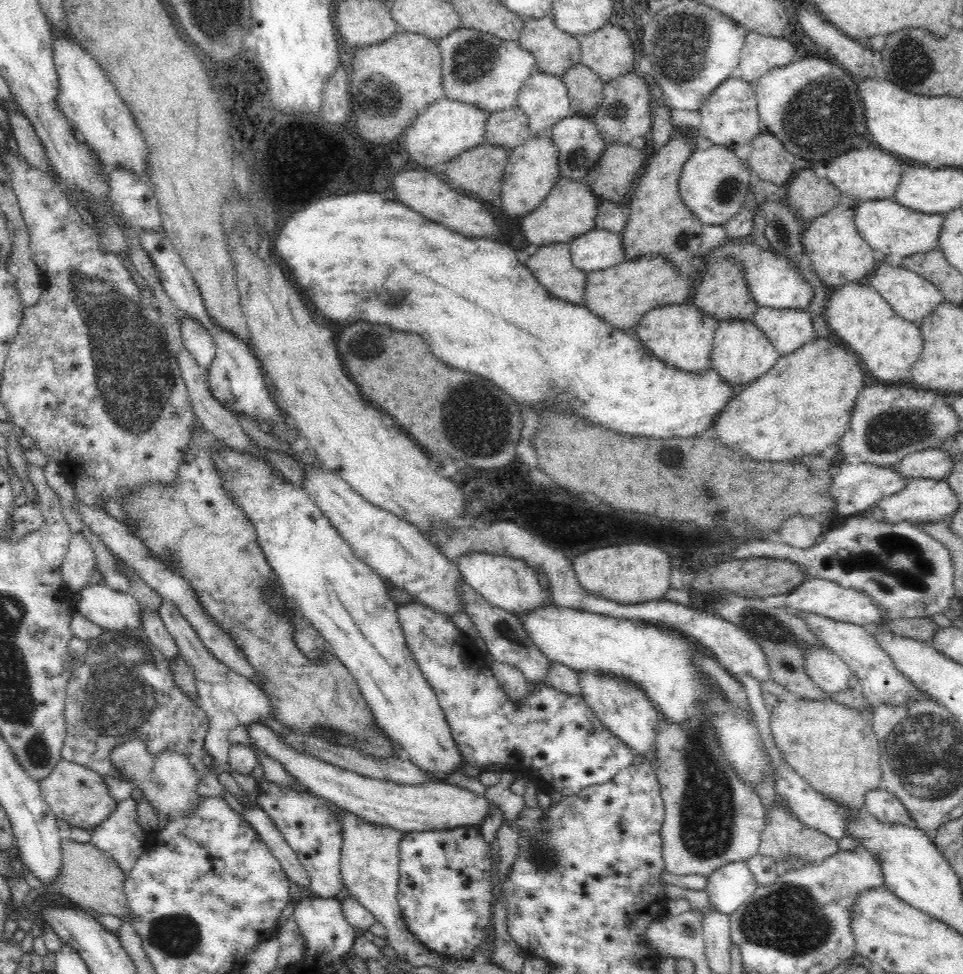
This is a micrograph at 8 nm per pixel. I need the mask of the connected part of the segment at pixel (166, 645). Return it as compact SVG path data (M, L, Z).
M141 607L140 620L149 641L156 645L156 648L159 648L164 659L168 662L177 659L175 656L180 655L179 648L176 646L172 635L166 630L162 619L156 613L148 611L146 607Z

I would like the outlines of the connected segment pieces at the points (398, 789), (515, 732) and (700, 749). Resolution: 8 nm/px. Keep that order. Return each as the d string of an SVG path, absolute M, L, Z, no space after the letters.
M262 723L247 725L249 737L258 750L285 766L296 781L310 793L325 798L336 807L346 810L364 821L400 830L404 833L448 830L456 827L474 827L480 830L484 817L491 812L485 796L442 781L429 781L417 786L406 786L368 778L334 766L315 756L296 751L278 733Z
M412 599L407 604L397 605L397 617L416 664L444 711L454 744L463 760L480 772L492 764L502 763L509 767L508 771L519 776L540 780L536 785L542 790L573 796L584 788L605 784L632 764L631 748L603 726L582 696L570 696L548 684L536 684L532 692L526 692L520 704L514 704L489 666L483 663L485 655L476 647L475 641L456 627L451 616L440 614Z
M660 713L656 722L653 763L664 800L665 814L660 829L664 843L662 860L665 862L665 871L670 874L707 877L724 864L750 859L759 852L765 810L756 789L750 783L744 783L735 768L729 765L719 749L718 741L717 732L711 724L711 714L696 714L678 724Z

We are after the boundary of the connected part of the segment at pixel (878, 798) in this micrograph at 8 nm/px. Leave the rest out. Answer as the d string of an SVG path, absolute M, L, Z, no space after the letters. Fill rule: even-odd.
M885 789L868 792L865 796L864 810L881 823L906 825L911 820L902 802Z

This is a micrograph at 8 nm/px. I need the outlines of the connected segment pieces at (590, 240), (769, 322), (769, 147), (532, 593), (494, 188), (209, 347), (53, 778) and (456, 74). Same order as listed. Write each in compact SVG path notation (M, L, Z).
M594 228L569 243L572 264L586 273L610 268L625 260L620 232Z
M760 307L752 323L768 337L779 356L786 356L816 338L806 310Z
M762 130L749 145L749 168L762 180L769 180L779 187L797 171L792 163L794 156L773 134Z
M468 552L462 554L457 563L463 580L484 600L513 615L532 612L534 608L548 606L553 601L538 583L535 569L519 558L512 558L500 552Z
M485 142L474 148L468 148L467 151L461 152L449 163L446 163L446 168L441 173L442 179L451 185L452 189L491 203L493 208L498 210L501 206L501 182L508 162L509 151L503 146L494 146Z
M181 315L181 338L186 350L200 367L208 368L215 360L216 345L209 331L196 320Z
M59 763L46 780L39 782L39 788L52 813L72 827L91 829L100 824L101 820L108 819L119 804L109 794L102 775L76 763Z
M460 26L436 43L442 57L443 96L448 100L470 104L485 111L496 112L516 106L520 87L530 75L537 71L534 55L524 50L517 41L500 40L492 34L480 32L473 28Z

